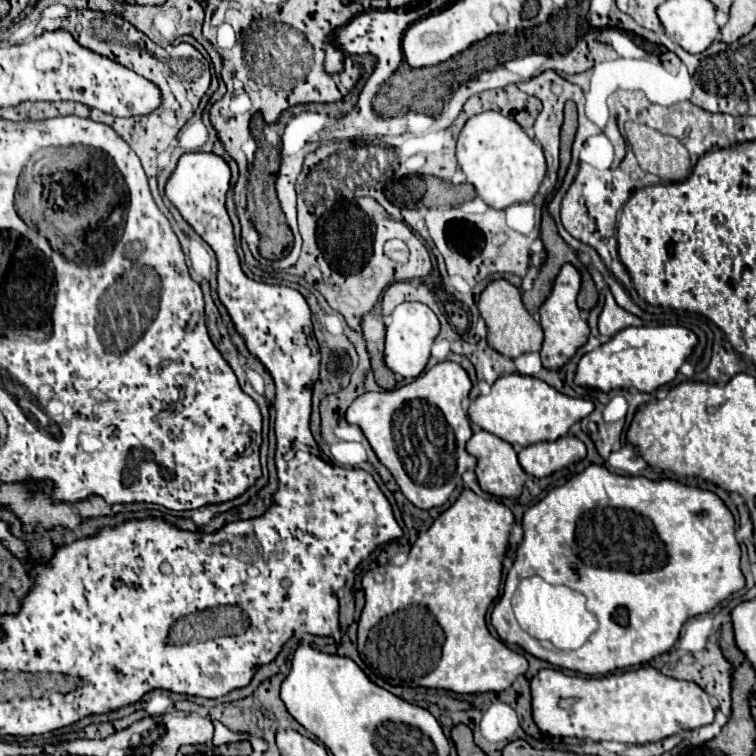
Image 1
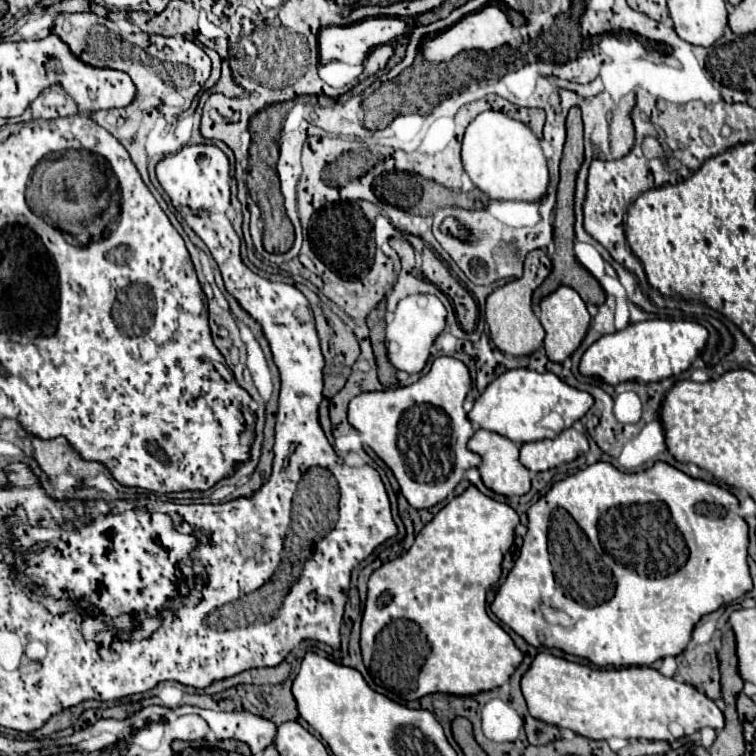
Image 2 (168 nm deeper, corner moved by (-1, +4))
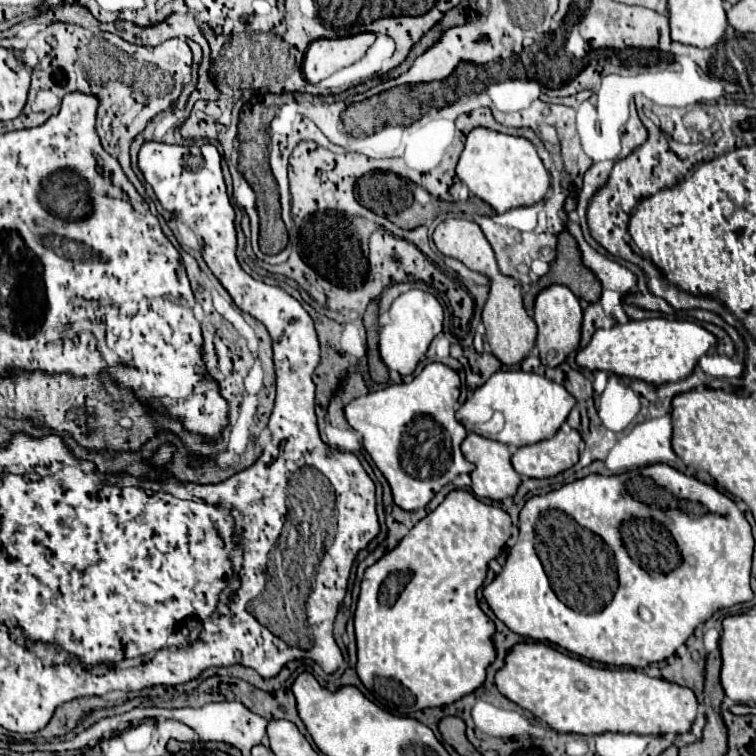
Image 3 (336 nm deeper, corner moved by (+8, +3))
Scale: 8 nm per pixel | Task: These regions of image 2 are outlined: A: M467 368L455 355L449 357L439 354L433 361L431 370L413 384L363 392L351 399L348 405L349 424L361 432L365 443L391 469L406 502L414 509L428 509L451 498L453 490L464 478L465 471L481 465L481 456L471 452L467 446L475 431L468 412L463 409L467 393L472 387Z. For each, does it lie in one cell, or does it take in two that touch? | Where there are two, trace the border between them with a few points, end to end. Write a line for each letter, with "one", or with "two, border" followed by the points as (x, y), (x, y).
A: one

